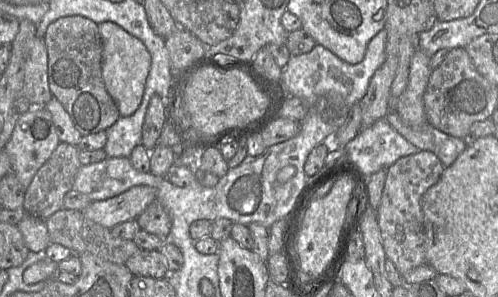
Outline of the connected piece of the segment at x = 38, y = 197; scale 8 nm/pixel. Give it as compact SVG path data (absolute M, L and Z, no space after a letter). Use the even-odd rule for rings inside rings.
M60 142L49 159L34 175L26 189L23 209L27 214L46 220L55 212L63 209L63 200L72 188L75 176L81 167L77 146Z

